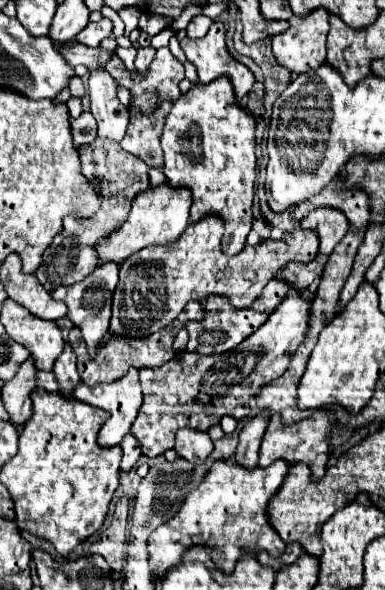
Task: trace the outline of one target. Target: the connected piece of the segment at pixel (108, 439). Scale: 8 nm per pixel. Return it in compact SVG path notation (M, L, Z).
M128 370L128 374L124 378L112 382L112 384L98 384L94 388L88 388L86 384L80 382L76 386L74 394L80 402L102 408L110 414L110 418L100 428L100 446L118 446L122 442L122 438L130 432L130 426L136 420L136 414L142 406L142 390L140 390L140 382L138 382L138 370Z

